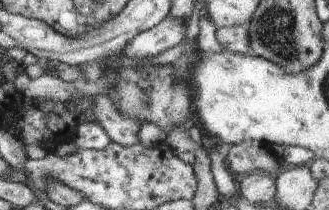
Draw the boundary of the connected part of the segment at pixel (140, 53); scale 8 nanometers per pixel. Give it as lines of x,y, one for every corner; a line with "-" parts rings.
167,16
148,30
139,32
123,46
124,56
144,58
172,48
183,41
186,22
180,18

